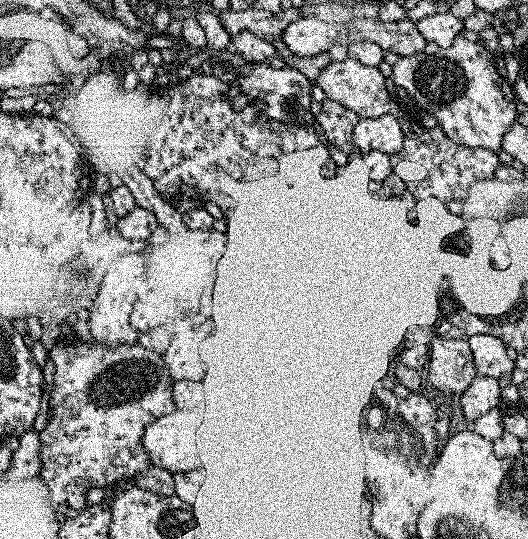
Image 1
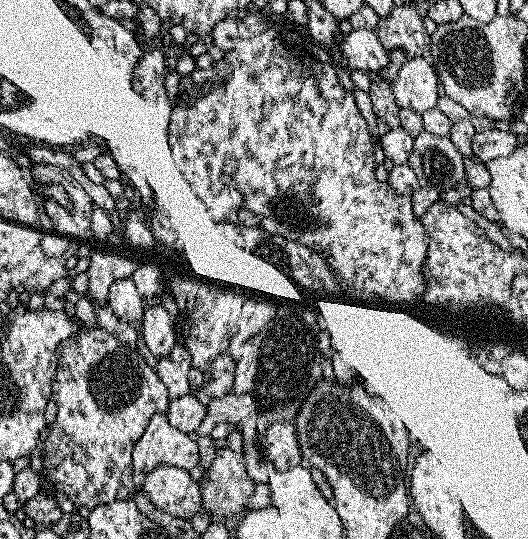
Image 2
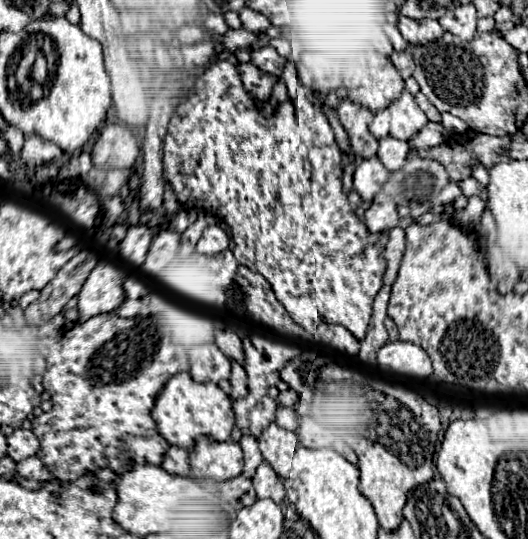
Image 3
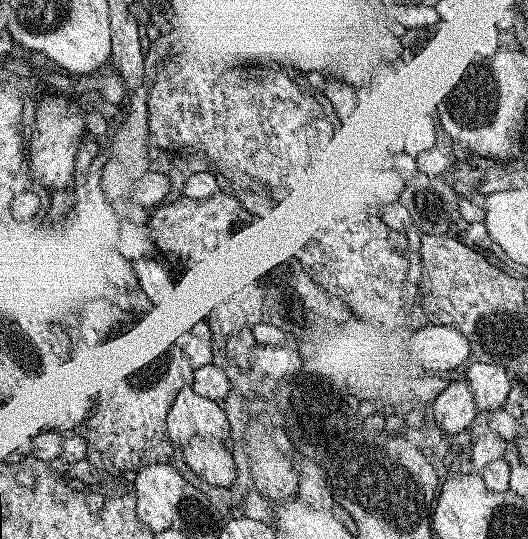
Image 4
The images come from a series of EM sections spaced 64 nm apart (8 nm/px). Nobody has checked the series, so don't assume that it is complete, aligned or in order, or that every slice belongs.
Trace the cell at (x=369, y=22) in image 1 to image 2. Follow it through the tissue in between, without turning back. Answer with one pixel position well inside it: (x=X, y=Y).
(x=450, y=11)

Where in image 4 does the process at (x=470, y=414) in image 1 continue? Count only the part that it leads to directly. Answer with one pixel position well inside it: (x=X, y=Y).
(x=503, y=424)

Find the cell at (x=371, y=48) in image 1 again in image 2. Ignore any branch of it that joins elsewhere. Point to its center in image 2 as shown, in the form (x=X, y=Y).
(x=383, y=3)

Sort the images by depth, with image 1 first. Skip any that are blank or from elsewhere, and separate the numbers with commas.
1, 3, 4, 2

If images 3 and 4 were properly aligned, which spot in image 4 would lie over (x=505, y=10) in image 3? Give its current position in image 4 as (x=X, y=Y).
(x=525, y=25)

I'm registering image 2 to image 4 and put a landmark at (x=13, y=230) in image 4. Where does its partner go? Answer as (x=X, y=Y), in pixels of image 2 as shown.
(x=42, y=262)

